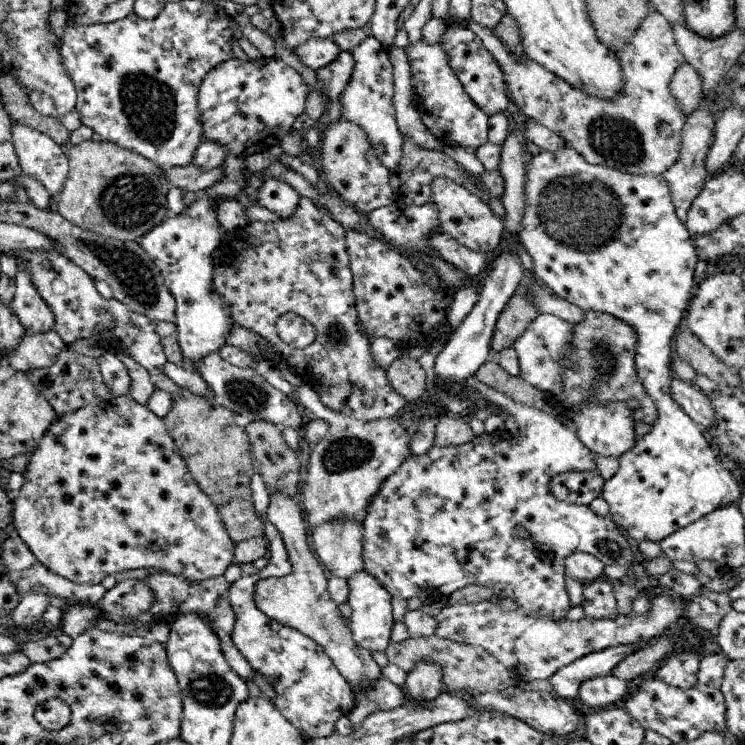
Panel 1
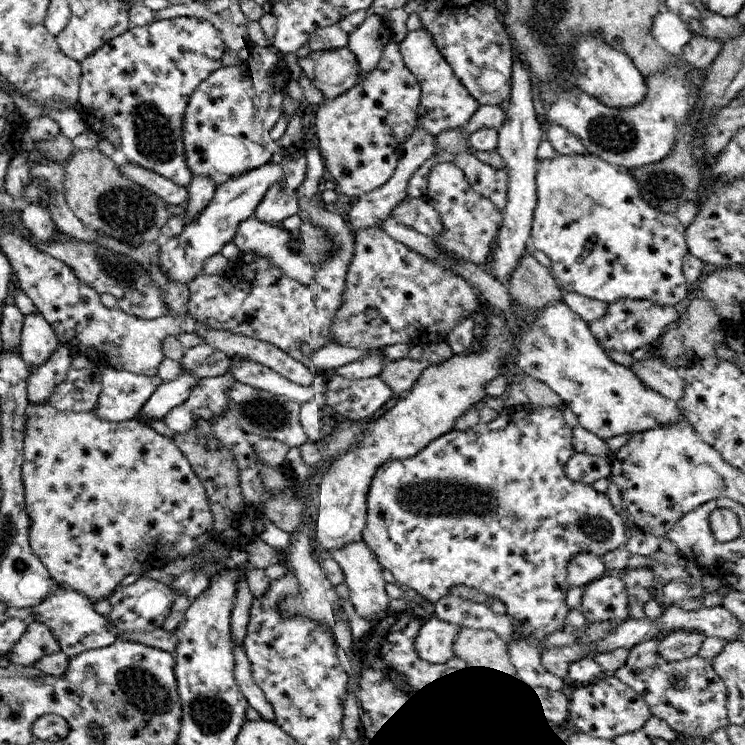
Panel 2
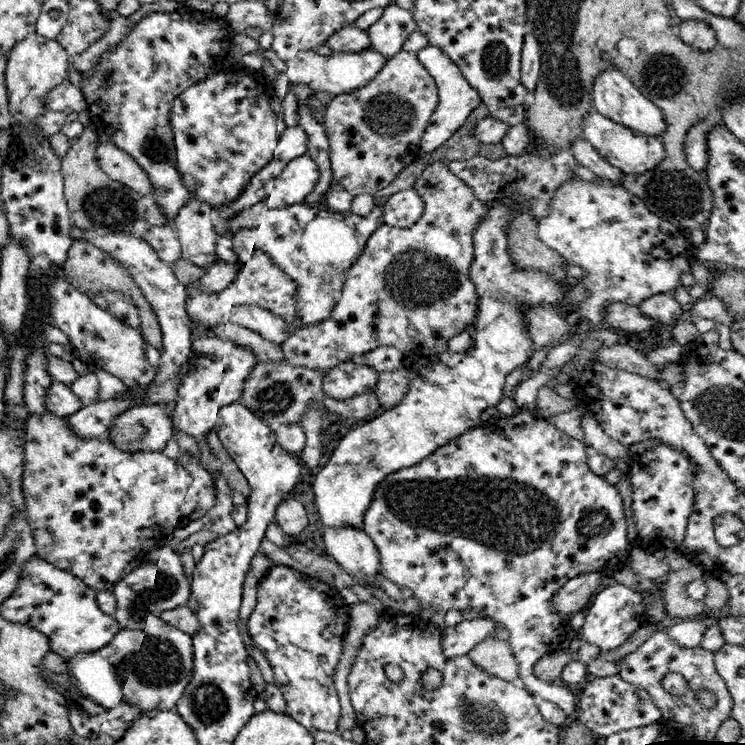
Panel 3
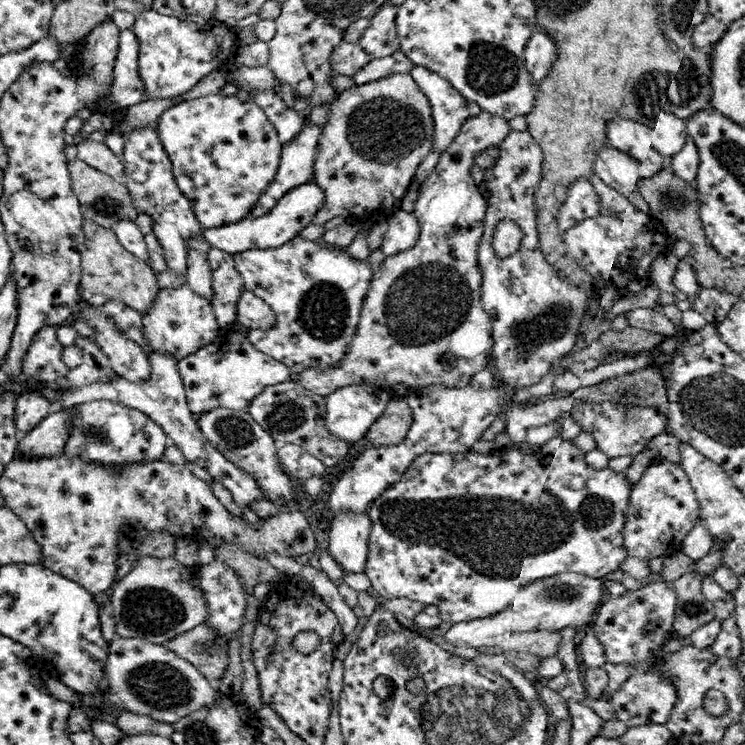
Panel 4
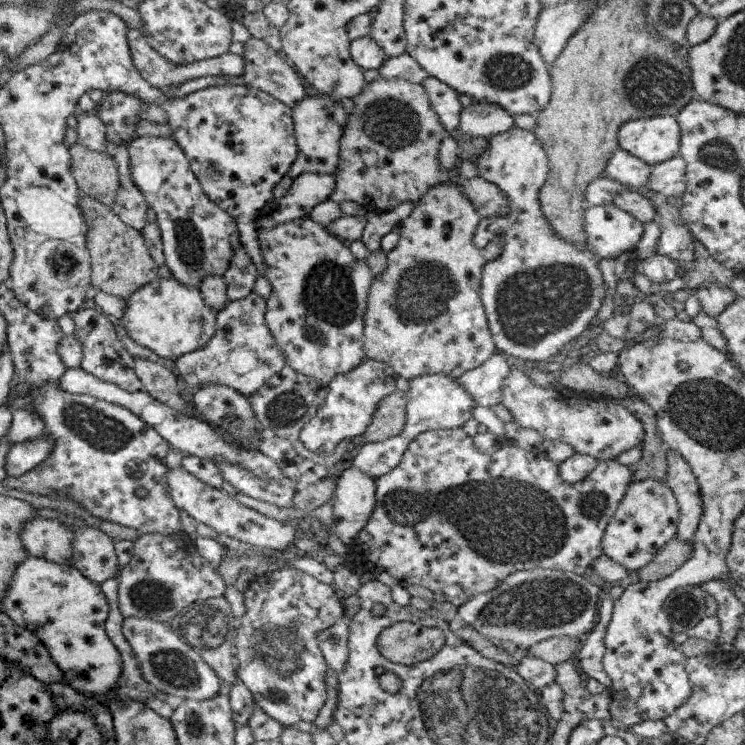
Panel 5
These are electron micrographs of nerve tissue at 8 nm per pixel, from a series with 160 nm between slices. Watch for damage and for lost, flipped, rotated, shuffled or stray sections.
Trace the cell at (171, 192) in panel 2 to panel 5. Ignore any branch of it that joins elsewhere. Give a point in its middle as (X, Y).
(91, 133)

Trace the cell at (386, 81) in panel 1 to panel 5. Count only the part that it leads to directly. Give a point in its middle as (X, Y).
(387, 26)

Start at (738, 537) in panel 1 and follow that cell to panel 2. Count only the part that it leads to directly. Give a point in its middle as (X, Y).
(735, 564)

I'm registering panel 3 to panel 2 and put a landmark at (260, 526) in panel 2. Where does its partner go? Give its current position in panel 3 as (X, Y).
(253, 508)

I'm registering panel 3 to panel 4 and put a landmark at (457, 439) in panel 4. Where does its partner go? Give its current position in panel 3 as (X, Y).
(459, 412)

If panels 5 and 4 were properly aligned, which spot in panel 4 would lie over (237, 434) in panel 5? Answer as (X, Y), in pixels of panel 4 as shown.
(234, 440)

